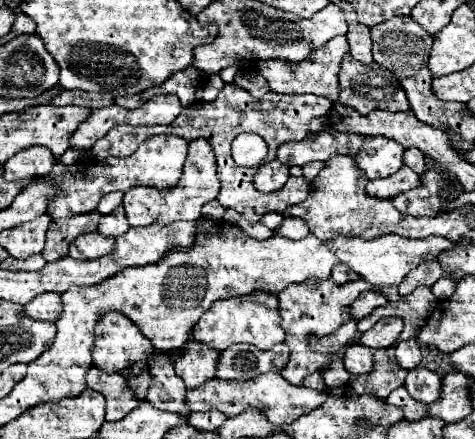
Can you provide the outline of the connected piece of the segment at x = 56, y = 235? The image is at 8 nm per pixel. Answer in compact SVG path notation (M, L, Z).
M84 213L84 217L72 217L64 221L50 221L48 233L46 233L46 247L42 251L42 257L46 261L56 261L68 253L68 245L82 233L96 231L96 225L100 221L100 213Z

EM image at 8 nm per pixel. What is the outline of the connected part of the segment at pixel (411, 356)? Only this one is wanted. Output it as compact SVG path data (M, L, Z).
M406 339L406 341L400 341L396 347L394 347L394 355L400 363L402 369L414 369L420 359L422 359L422 351L420 351L420 343L416 339Z

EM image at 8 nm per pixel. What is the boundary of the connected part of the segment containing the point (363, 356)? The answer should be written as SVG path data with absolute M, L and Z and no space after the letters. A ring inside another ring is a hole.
M352 343L352 345L346 345L342 361L350 373L362 375L372 371L372 355L374 355L374 349L360 343Z

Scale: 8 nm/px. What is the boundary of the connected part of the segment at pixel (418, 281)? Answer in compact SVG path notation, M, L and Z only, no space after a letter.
M432 259L432 261L424 261L420 263L416 269L412 269L404 279L402 283L398 285L398 291L400 295L408 295L412 293L416 287L420 285L426 285L426 287L432 287L440 277L444 275L444 269L442 265L438 263L438 259Z

